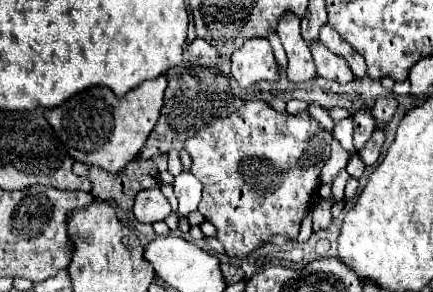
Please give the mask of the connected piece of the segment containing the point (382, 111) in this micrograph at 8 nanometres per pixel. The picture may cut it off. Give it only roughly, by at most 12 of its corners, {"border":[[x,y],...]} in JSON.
{"border":[[379,98],[371,110],[375,122],[387,124],[397,110],[395,98]]}

